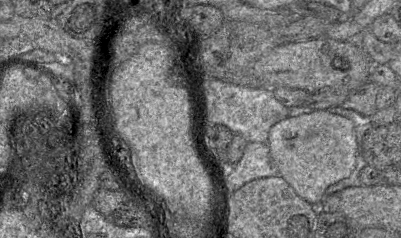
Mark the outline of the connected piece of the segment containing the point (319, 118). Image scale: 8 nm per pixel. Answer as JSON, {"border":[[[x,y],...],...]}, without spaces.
{"border":[[[326,109],[279,121],[270,128],[267,144],[278,175],[298,196],[316,207],[326,196],[327,188],[349,177],[356,166],[358,144],[353,122]]]}

